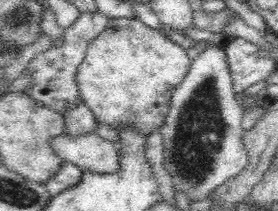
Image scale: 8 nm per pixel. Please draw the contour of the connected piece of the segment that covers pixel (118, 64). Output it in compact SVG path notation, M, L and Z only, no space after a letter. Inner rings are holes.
M110 18L108 25L87 45L75 78L81 101L94 112L96 122L113 129L129 125L141 135L150 135L161 129L165 122L173 89L186 77L190 64L187 49L170 40L162 31L149 28L138 18Z

